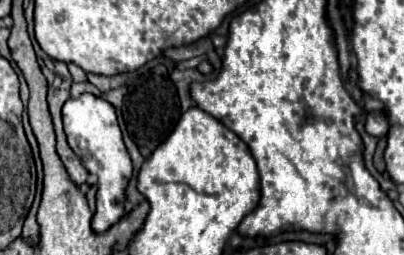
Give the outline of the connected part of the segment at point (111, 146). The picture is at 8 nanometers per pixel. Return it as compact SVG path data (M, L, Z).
M82 94L80 98L70 98L62 108L62 120L64 120L64 132L68 136L70 148L82 158L84 166L90 170L90 174L96 174L98 182L98 196L96 196L96 214L92 220L92 226L96 232L102 232L110 228L124 210L124 188L133 174L133 165L130 156L126 152L126 146L122 142L122 132L116 122L114 108L104 100L96 98L92 94Z

